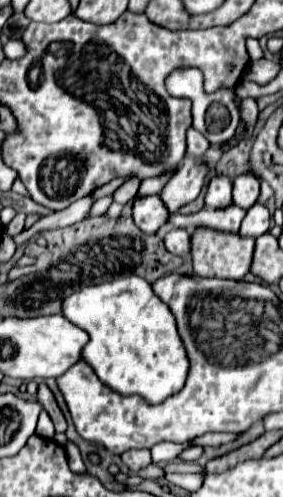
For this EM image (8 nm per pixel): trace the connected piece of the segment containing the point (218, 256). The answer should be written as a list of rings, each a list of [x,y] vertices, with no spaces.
[[[194,228],[190,236],[190,252],[194,274],[206,278],[232,278],[240,280],[248,274],[254,254],[254,238],[252,236],[238,236],[232,232],[214,232],[212,228]]]

